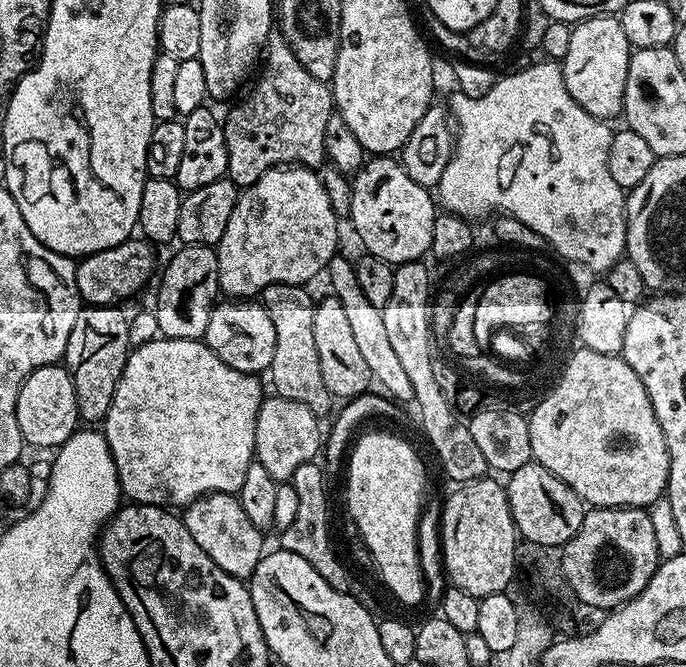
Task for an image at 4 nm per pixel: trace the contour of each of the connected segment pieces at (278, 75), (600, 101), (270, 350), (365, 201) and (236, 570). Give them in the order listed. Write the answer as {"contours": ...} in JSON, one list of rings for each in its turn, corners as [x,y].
{"contours":[[[[283,35],[268,37],[263,64],[260,81],[253,86],[252,93],[241,104],[234,105],[222,120],[228,151],[227,179],[237,186],[258,182],[269,168],[303,165],[316,170],[326,160],[324,131],[326,122],[330,122],[334,114],[331,87],[314,78],[314,74],[298,62]]],[[[615,15],[595,16],[589,20],[581,20],[573,27],[570,34],[570,47],[566,50],[566,58],[562,61],[566,90],[570,90],[570,98],[582,106],[599,120],[611,121],[611,116],[619,117],[624,110],[624,91],[626,90],[626,70],[632,57],[626,33],[622,30],[619,19]]],[[[217,303],[210,314],[210,322],[206,326],[206,334],[202,340],[215,356],[222,358],[222,362],[226,362],[226,366],[239,372],[261,374],[260,372],[267,373],[272,367],[276,345],[274,322],[270,322],[270,314],[264,309],[263,303]]],[[[380,154],[369,159],[359,172],[351,177],[352,212],[350,223],[356,227],[360,240],[364,243],[363,251],[369,256],[382,258],[393,266],[405,264],[411,260],[420,260],[429,255],[434,234],[434,218],[438,214],[438,204],[433,193],[427,188],[418,186],[410,174],[401,168],[399,159],[388,154]]],[[[209,492],[187,505],[183,509],[182,519],[186,530],[190,530],[190,538],[210,554],[214,566],[226,570],[234,578],[247,581],[254,574],[255,567],[264,558],[265,533],[250,518],[246,518],[246,510],[242,510],[239,499],[227,492]]]]}

